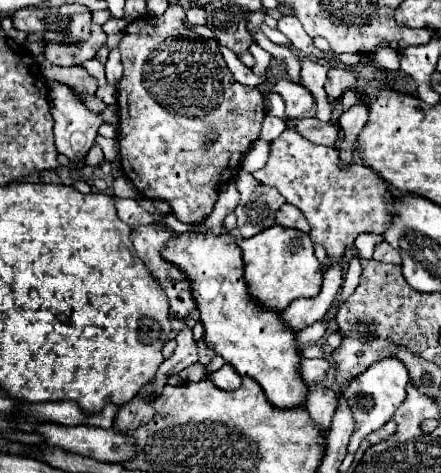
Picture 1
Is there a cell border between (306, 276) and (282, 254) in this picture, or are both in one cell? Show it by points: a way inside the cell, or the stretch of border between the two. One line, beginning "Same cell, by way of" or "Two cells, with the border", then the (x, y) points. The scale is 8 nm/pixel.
Same cell, by way of (297, 263)

